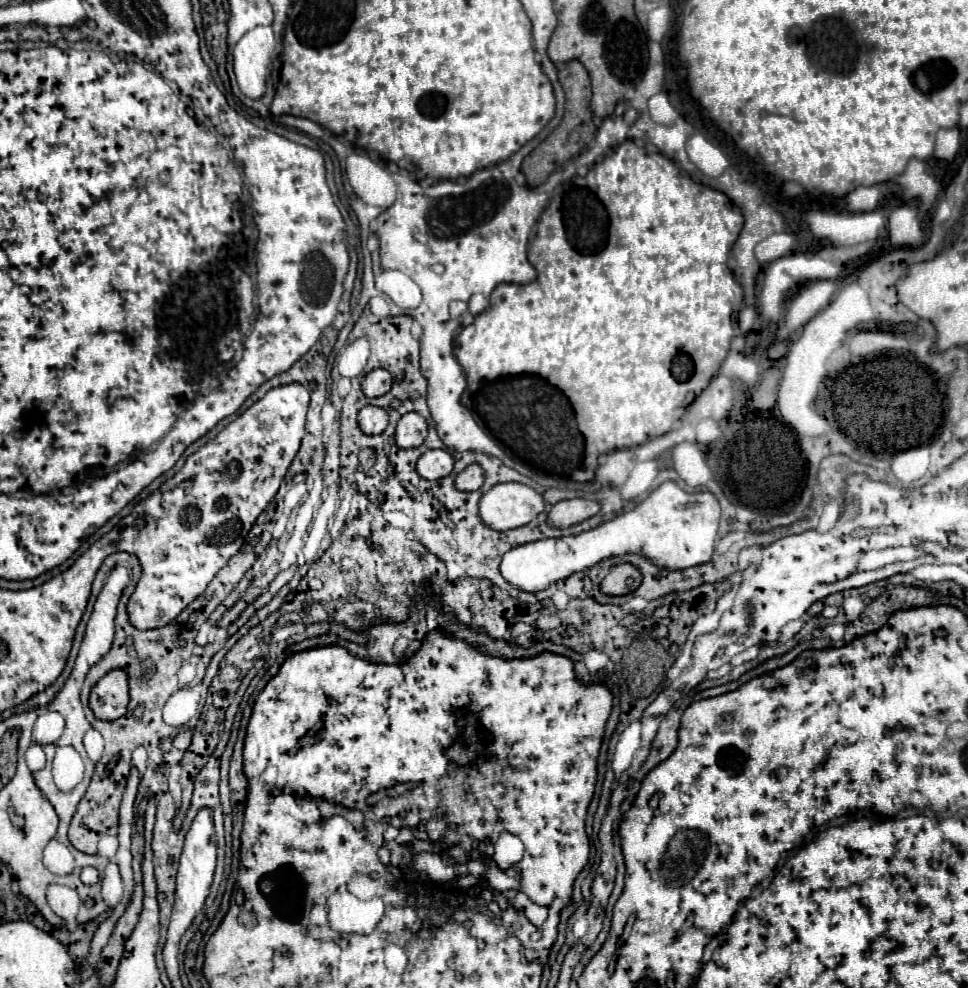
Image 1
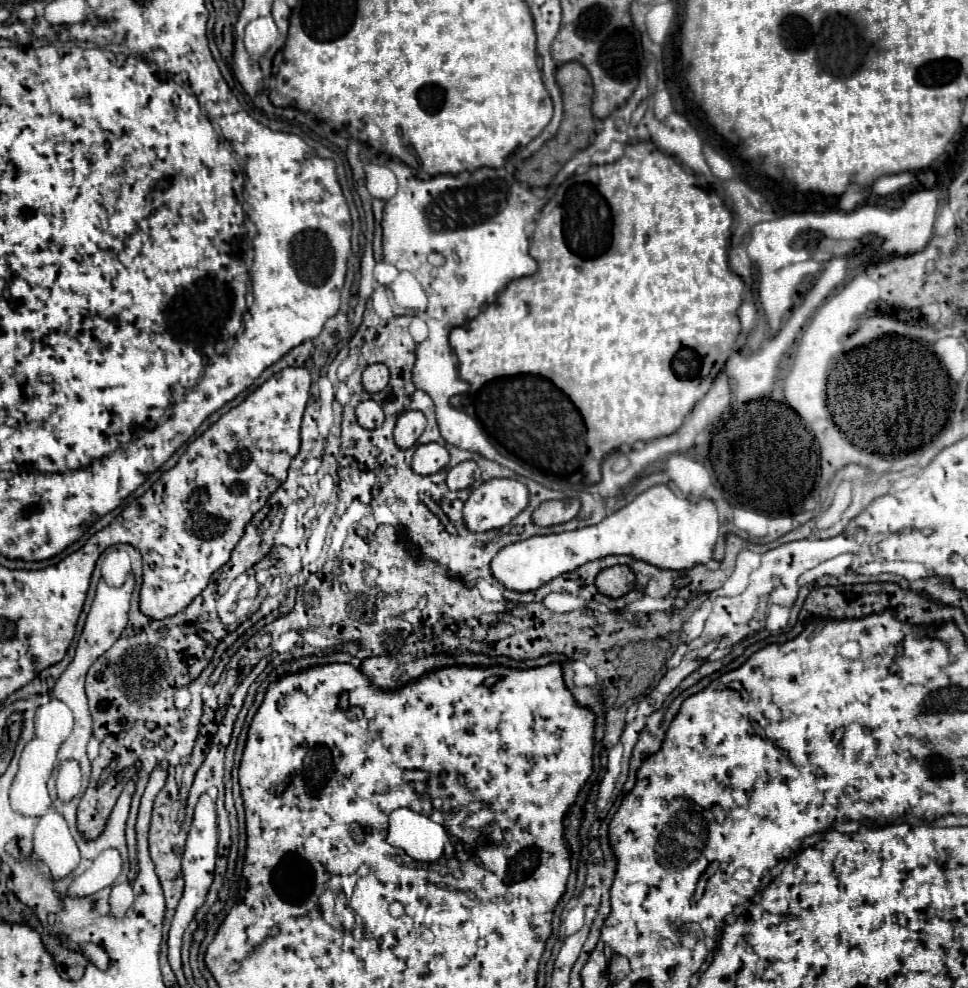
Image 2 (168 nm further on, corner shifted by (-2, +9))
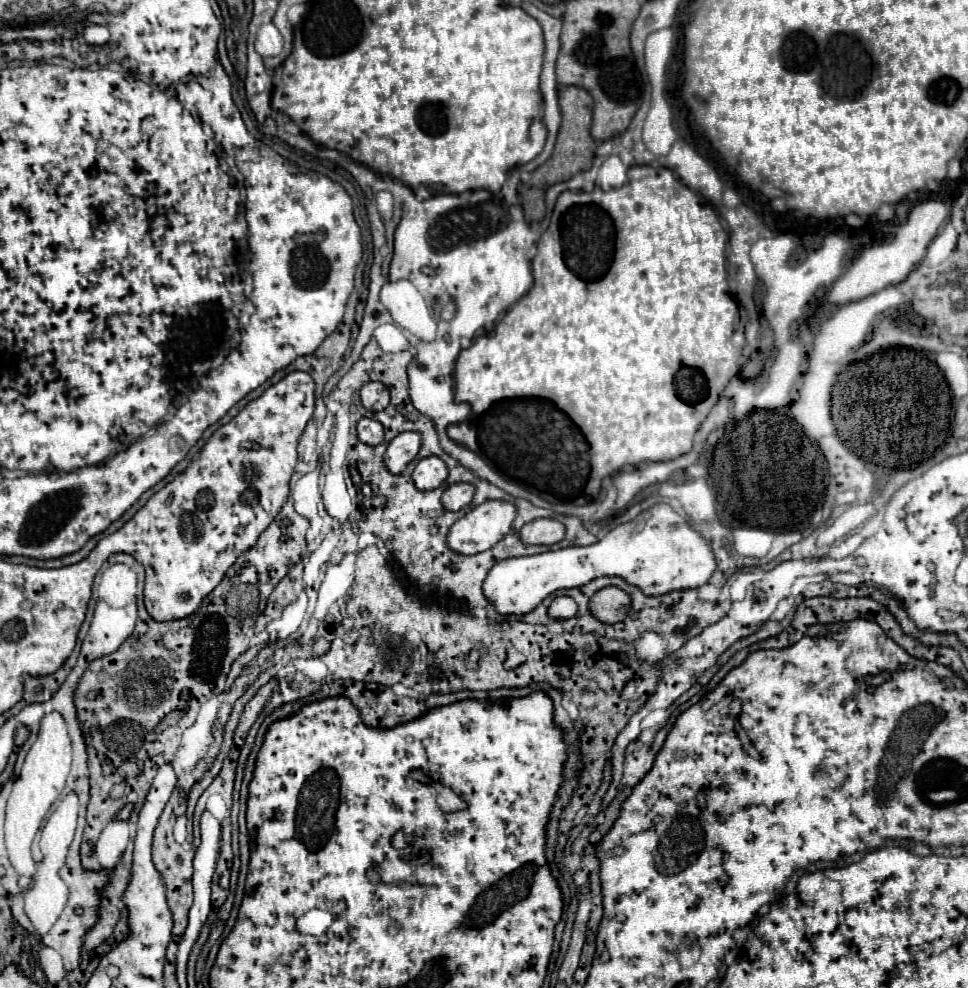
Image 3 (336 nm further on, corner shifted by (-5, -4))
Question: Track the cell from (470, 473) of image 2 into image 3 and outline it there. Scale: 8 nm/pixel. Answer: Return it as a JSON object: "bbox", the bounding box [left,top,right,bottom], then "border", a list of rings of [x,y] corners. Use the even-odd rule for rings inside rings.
{"bbox":[443,482,475,510],"border":[[[459,482],[459,484],[453,484],[449,486],[445,492],[443,492],[443,506],[447,510],[461,510],[463,506],[467,506],[471,500],[473,500],[473,494],[475,494],[475,486],[473,484],[467,484],[467,482]]]}

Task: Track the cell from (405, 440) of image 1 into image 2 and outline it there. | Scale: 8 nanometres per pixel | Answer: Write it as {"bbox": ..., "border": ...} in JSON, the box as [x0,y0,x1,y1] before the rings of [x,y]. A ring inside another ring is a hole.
{"bbox":[394,411,426,449],"border":[[[406,411],[396,421],[394,443],[400,449],[408,449],[418,441],[424,429],[426,429],[426,417],[420,411]]]}

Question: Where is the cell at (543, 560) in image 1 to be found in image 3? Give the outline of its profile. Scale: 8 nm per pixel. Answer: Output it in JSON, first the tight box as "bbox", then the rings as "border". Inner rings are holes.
{"bbox":[483,504,715,616],"border":[[[655,504],[643,510],[635,520],[619,524],[591,546],[569,546],[497,562],[483,582],[483,592],[499,614],[523,616],[537,608],[549,594],[583,586],[599,576],[621,576],[629,584],[639,586],[647,596],[659,596],[671,590],[699,588],[707,584],[715,568],[711,540],[689,526],[671,506]]]}

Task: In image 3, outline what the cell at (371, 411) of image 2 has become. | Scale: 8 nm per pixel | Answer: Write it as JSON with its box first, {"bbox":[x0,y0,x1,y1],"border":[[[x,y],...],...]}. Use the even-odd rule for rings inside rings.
{"bbox":[357,418,383,446],"border":[[[361,418],[357,424],[357,434],[361,442],[369,446],[377,446],[383,442],[383,424],[375,418]]]}

